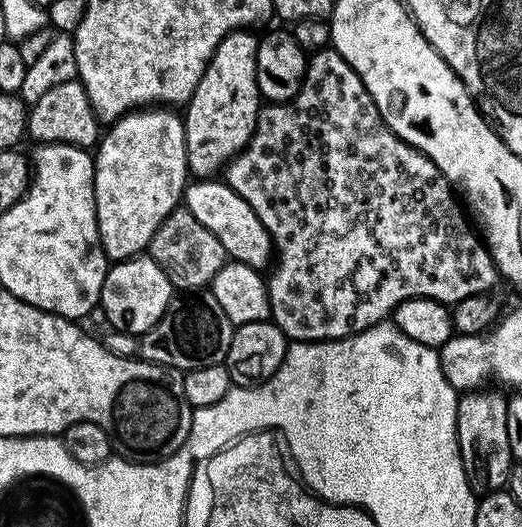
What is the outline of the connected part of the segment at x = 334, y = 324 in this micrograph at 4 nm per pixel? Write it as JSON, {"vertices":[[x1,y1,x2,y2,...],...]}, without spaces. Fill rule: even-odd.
{"vertices":[[332,48,318,50,308,59,303,84,291,101,262,105,261,111,257,114,257,127,253,133,253,139,229,163,223,178,229,183,232,190,239,192,239,196,243,196,243,200,247,200,247,204,251,204,251,208,255,208,259,220,273,237,275,247,273,275,268,275,267,278,271,320,236,327,233,331,231,348,223,363,231,376,234,387,261,386,281,367,285,353,290,348,290,343,285,342,285,334,293,342,333,342,336,338,350,338,352,334,358,334,375,324,386,321,396,306,408,298,433,298,437,302,454,304,465,297,488,294,494,289,493,285,499,282,497,267,493,265,493,257,489,255,484,241,475,233,466,211,464,209,461,211,457,207,456,200,453,199,454,187,450,186,448,180,439,172,439,168,426,154,421,154,414,146,407,145,403,139,395,136,389,130,371,92,367,92,363,80,359,80,359,76,355,72,355,68,351,68,351,64,347,64,347,60,343,60,343,56,339,56,339,52]]}

